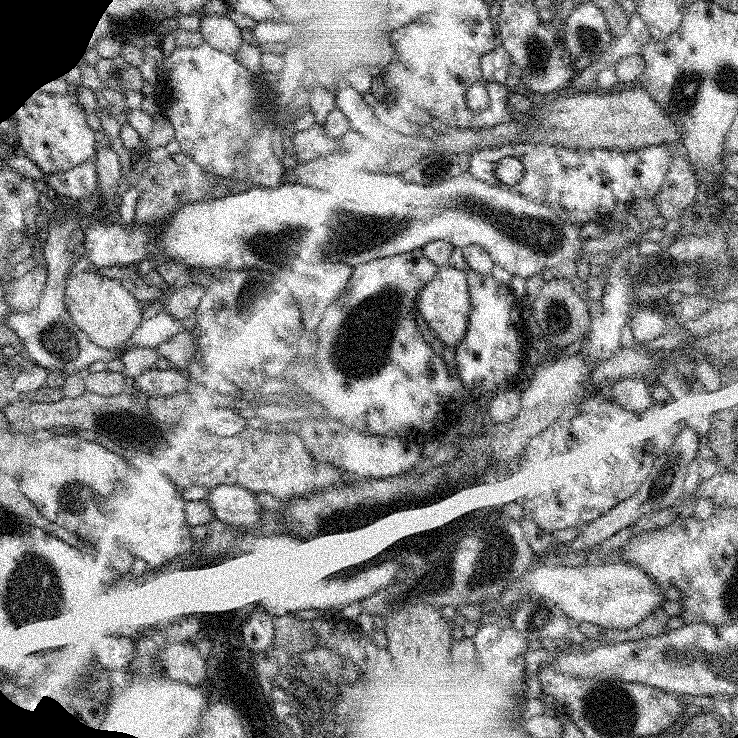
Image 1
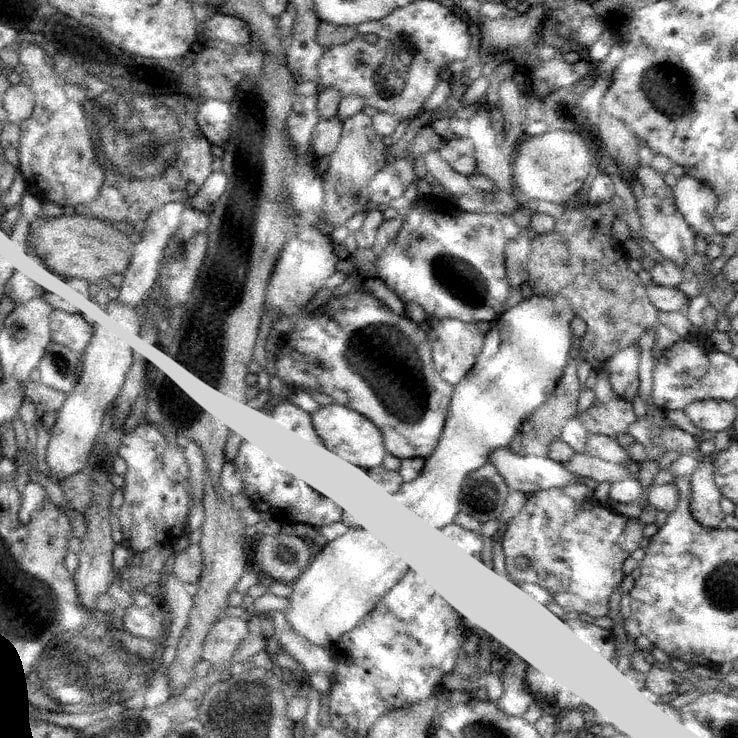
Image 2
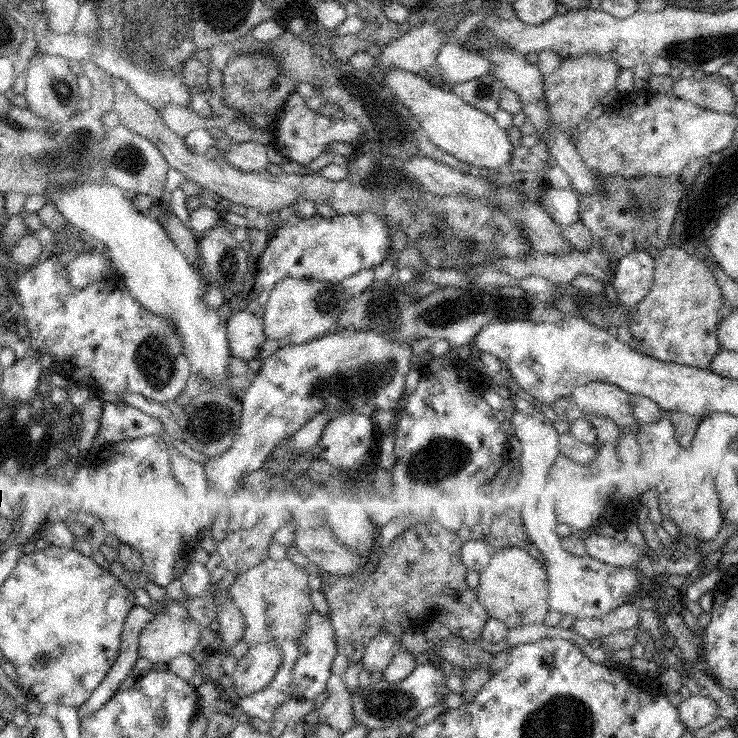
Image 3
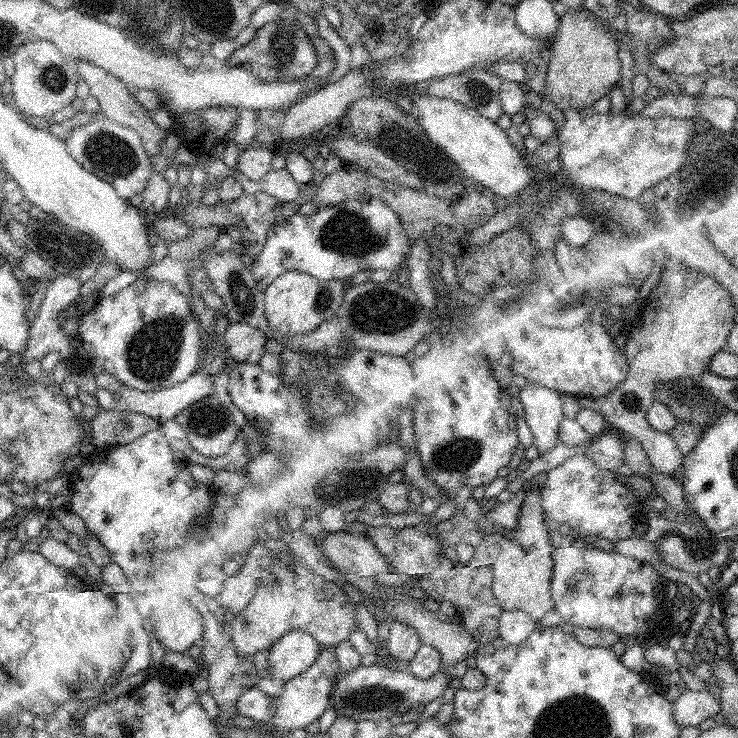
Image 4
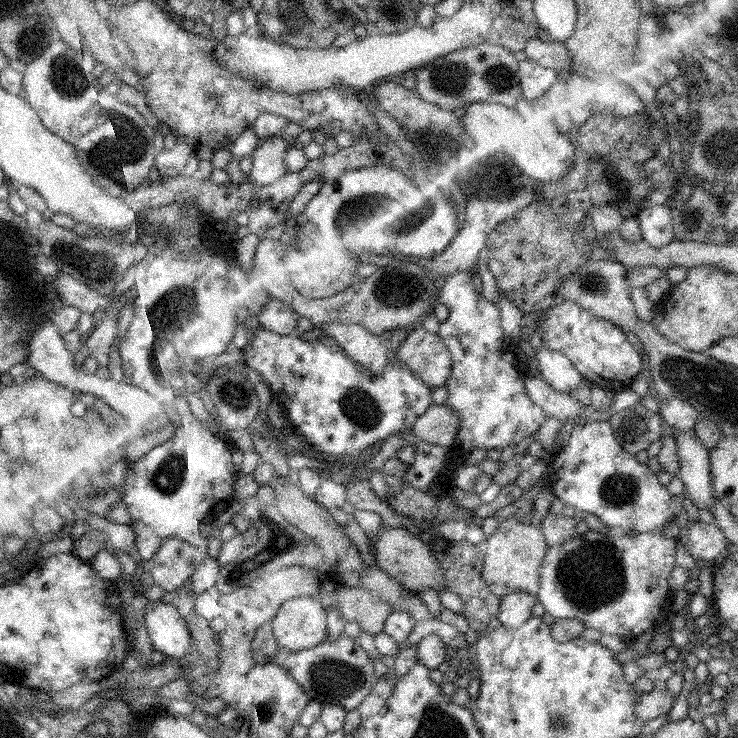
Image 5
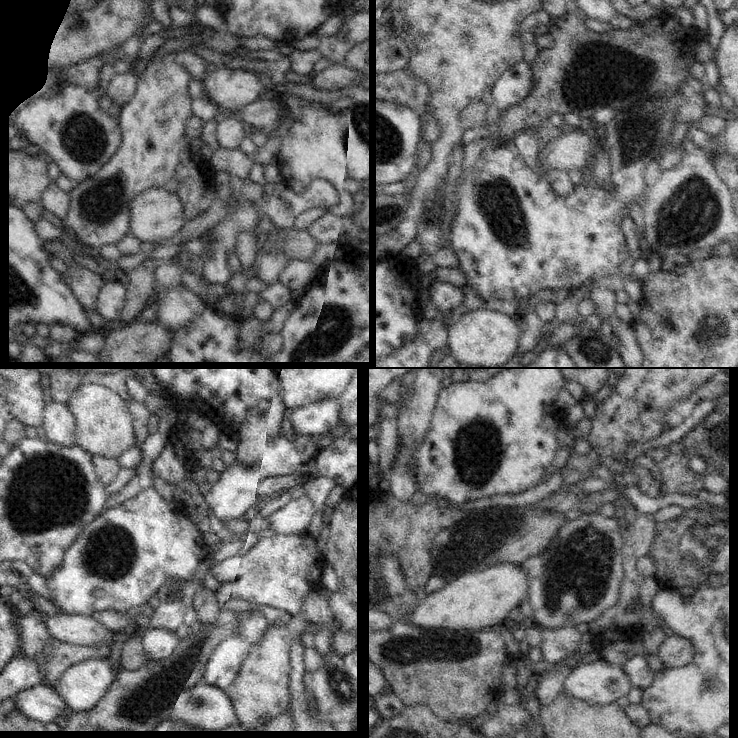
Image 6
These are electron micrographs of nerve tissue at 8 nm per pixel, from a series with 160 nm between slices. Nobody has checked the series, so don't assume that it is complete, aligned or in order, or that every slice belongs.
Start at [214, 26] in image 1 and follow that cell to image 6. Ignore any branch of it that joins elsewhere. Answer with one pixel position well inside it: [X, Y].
[155, 216]

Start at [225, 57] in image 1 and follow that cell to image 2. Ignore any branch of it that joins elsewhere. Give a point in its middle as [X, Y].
[692, 369]

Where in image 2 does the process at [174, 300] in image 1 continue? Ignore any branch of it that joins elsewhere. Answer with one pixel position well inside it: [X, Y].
[518, 252]

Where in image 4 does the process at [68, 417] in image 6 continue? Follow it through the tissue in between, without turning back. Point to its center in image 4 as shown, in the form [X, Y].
[514, 627]

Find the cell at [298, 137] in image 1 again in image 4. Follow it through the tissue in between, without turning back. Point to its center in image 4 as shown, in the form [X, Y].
[292, 596]

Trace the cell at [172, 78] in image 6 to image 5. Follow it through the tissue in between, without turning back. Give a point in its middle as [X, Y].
[338, 671]

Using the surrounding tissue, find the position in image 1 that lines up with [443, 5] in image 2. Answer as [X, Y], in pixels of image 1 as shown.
[19, 486]

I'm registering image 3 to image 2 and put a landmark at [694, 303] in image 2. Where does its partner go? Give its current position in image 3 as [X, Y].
[350, 696]

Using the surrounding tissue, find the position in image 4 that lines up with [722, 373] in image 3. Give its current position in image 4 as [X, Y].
[723, 370]

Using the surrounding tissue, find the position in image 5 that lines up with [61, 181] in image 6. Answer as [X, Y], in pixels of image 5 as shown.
[318, 712]

